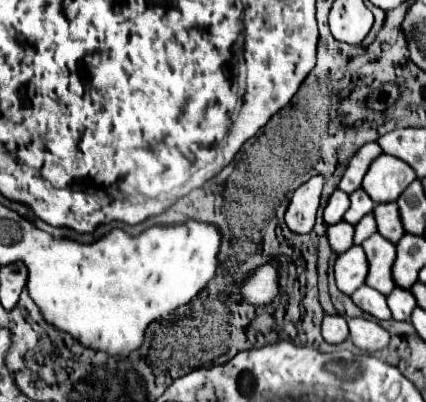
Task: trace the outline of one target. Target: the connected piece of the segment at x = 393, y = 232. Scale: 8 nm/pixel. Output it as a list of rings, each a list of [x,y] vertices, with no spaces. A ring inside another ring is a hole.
[[[377,204],[373,208],[373,216],[377,222],[377,232],[387,238],[389,242],[399,242],[399,238],[403,236],[403,228],[399,222],[399,214],[397,214],[397,206],[393,204]]]

